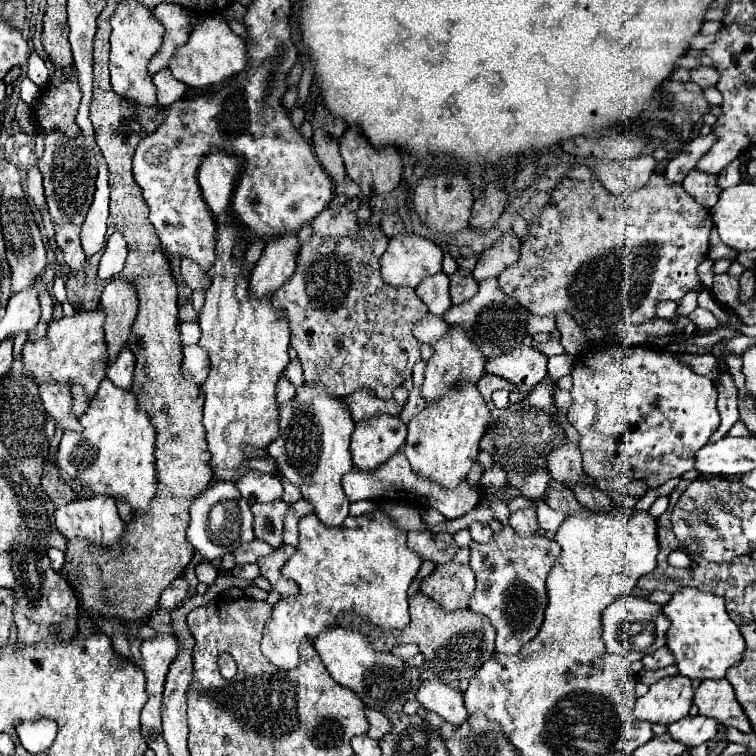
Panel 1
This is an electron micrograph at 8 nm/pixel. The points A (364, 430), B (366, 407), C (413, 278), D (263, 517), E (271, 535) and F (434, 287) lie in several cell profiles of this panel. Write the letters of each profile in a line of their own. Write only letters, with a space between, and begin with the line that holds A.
A
B
C
D E
F

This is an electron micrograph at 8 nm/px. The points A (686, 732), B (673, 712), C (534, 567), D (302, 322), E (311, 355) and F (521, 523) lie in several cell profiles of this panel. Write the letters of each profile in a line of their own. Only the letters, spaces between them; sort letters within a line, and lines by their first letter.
A
B
C
D E
F

